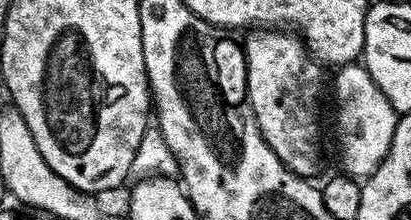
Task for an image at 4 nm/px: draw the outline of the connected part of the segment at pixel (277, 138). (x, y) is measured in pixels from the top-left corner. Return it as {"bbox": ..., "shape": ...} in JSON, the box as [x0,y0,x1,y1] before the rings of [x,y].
{"bbox":[245,30,323,178],"shape":[[[255,30],[250,33],[247,44],[245,40],[245,55],[247,57],[247,99],[246,103],[249,108],[255,111],[255,124],[260,137],[267,145],[274,150],[277,158],[281,158],[283,165],[290,170],[296,172],[298,176],[304,178],[314,177],[314,172],[319,168],[319,103],[323,100],[323,72],[319,61],[311,59],[311,53],[307,51],[306,44],[298,35],[292,34],[287,30]]]}

